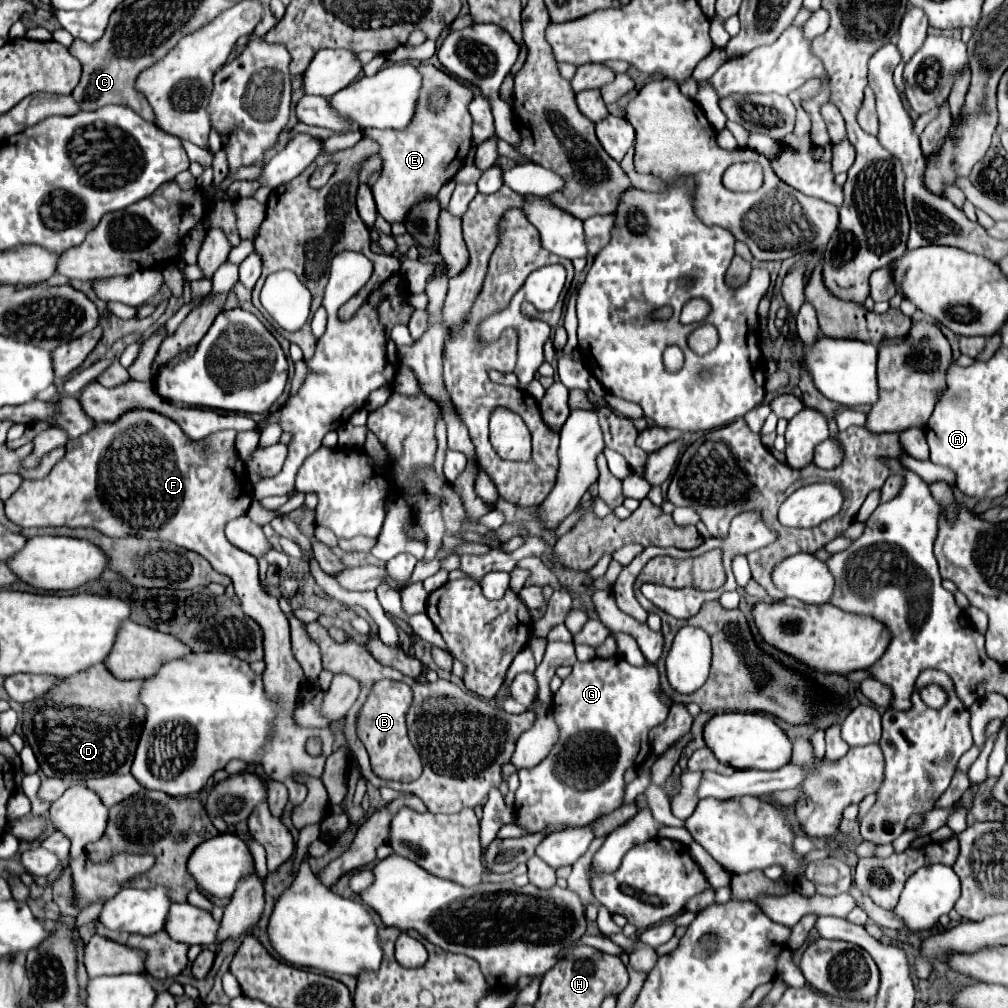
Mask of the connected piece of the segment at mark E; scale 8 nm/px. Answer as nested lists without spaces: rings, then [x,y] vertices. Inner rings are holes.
[[[420,64],[424,100],[422,106],[416,108],[416,116],[408,128],[402,132],[396,130],[376,130],[364,128],[362,136],[378,142],[380,158],[382,158],[382,174],[374,184],[374,200],[378,212],[388,220],[404,220],[408,208],[420,200],[420,196],[434,196],[442,188],[442,184],[450,182],[454,174],[464,166],[472,144],[472,116],[468,112],[468,104],[472,100],[472,90],[462,86],[458,80],[448,76],[446,72],[434,68],[432,64]]]

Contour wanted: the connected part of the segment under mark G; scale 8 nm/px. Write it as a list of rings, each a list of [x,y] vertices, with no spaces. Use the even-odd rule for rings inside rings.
[[[622,656],[576,662],[570,676],[562,680],[560,690],[554,694],[552,708],[562,732],[560,744],[556,744],[550,756],[538,766],[518,770],[518,776],[522,778],[520,788],[516,790],[518,826],[528,832],[542,832],[542,824],[576,828],[620,808],[624,804],[624,772],[640,766],[650,756],[648,732],[656,724],[662,724],[670,712],[664,698],[668,698],[668,694],[660,684],[658,668],[650,662],[640,668],[630,666]]]

